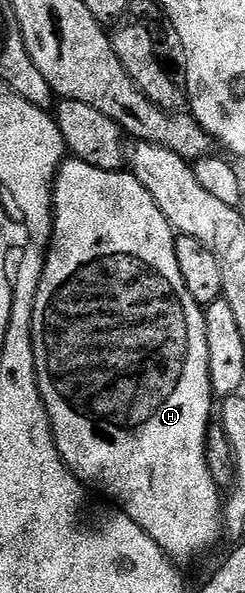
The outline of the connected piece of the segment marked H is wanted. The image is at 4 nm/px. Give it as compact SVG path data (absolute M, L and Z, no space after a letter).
M70 157L62 163L58 168L57 178L52 184L52 232L51 240L48 244L46 253L46 264L42 270L40 281L33 288L34 304L30 312L30 332L28 338L32 348L32 364L38 370L38 391L42 403L46 407L46 416L50 418L50 430L54 433L54 443L58 447L58 453L62 456L67 467L70 468L72 474L79 479L87 488L99 487L102 491L107 491L110 495L115 495L118 498L118 503L126 518L136 521L136 525L145 534L151 537L162 546L162 550L166 552L169 558L175 561L186 559L189 555L194 555L197 551L202 551L205 547L210 547L218 539L218 515L220 519L220 503L218 507L218 487L214 484L214 475L210 472L210 463L206 460L206 430L210 427L210 399L212 400L212 392L210 390L210 375L194 375L194 307L197 301L192 297L192 293L188 293L188 289L184 285L184 277L180 277L180 265L176 261L176 249L174 248L174 240L176 232L170 223L164 217L164 213L160 213L160 209L156 205L156 201L152 201L152 193L148 193L148 189L144 189L144 185L140 185L140 181L129 170L121 169L109 171L108 169L97 168L96 165L85 163L83 160L75 157Z

